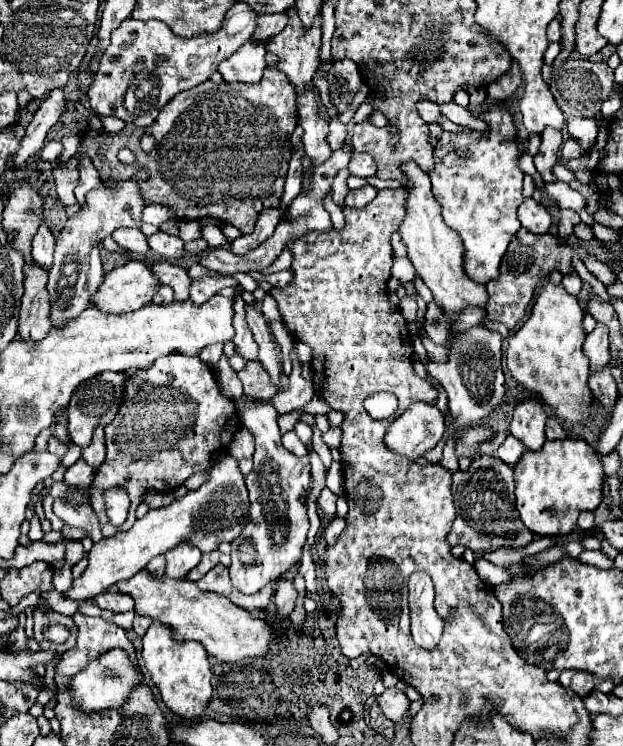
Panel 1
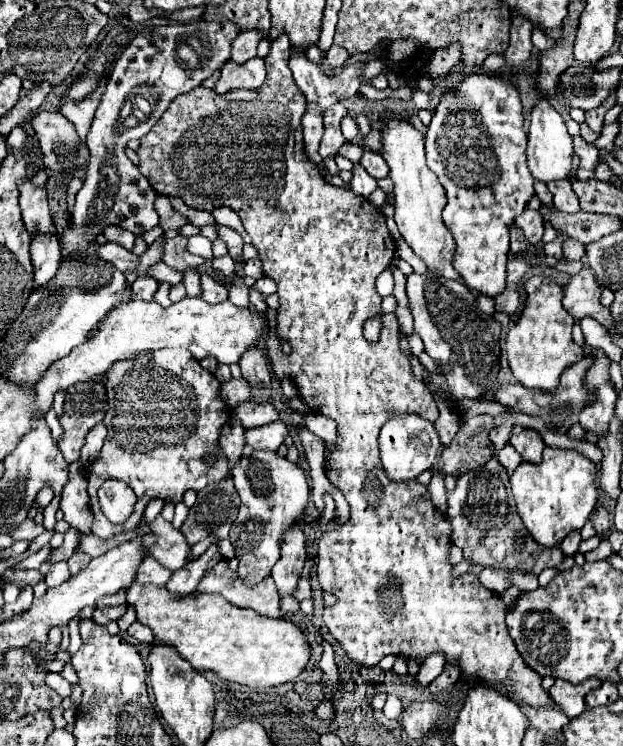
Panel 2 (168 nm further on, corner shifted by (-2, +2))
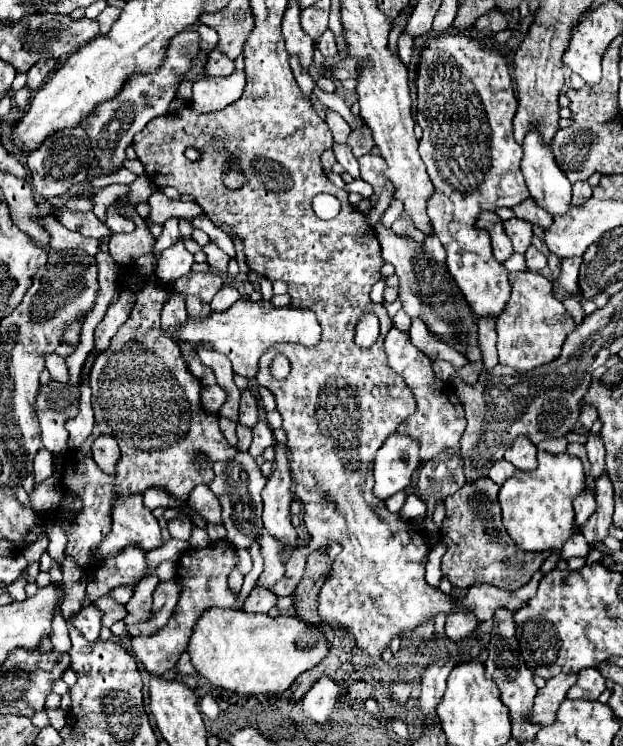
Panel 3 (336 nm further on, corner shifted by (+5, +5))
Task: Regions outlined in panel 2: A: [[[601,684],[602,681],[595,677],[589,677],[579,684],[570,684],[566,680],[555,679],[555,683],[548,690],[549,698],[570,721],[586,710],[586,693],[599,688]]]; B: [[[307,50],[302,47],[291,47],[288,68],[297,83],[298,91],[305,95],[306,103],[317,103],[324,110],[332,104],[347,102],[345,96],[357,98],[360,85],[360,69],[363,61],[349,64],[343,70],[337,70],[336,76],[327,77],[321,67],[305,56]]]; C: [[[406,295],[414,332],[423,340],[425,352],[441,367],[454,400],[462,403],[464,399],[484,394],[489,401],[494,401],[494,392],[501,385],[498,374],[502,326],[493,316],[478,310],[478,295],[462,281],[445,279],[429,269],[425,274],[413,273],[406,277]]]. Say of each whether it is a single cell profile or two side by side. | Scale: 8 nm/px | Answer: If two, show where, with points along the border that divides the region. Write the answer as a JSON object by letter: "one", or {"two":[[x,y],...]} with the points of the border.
{"A":"one","B":"one","C":"one"}

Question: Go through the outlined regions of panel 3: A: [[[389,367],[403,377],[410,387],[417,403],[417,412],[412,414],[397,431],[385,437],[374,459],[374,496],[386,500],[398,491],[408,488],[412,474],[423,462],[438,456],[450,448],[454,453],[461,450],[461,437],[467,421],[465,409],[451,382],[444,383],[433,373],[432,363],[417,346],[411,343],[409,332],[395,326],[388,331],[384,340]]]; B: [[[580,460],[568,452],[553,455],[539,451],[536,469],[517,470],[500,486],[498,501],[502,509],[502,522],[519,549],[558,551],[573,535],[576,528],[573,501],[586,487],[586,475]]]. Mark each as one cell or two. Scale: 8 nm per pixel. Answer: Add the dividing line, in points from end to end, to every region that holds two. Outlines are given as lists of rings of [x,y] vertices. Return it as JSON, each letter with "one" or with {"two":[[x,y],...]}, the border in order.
{"A":{"two":[[397,429],[399,432],[410,434],[417,440],[419,443],[419,456],[422,462]]},"B":"one"}

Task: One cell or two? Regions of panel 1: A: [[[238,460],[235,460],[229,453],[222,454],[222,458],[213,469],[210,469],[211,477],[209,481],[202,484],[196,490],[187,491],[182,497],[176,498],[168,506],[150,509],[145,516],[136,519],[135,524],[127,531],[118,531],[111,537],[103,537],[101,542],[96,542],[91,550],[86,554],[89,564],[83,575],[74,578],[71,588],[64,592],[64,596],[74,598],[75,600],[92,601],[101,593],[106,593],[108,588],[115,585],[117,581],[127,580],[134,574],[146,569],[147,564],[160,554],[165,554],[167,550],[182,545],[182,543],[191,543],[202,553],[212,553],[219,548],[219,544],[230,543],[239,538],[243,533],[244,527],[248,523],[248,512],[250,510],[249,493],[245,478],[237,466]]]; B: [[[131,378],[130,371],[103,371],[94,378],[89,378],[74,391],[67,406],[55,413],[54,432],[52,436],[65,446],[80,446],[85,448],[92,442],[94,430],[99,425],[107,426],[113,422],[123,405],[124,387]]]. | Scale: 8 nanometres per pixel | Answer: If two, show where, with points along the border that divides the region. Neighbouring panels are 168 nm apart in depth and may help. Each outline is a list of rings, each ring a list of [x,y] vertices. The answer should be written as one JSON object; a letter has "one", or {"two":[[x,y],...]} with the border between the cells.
{"A":"one","B":{"two":[[67,406],[67,435],[74,443]]}}

